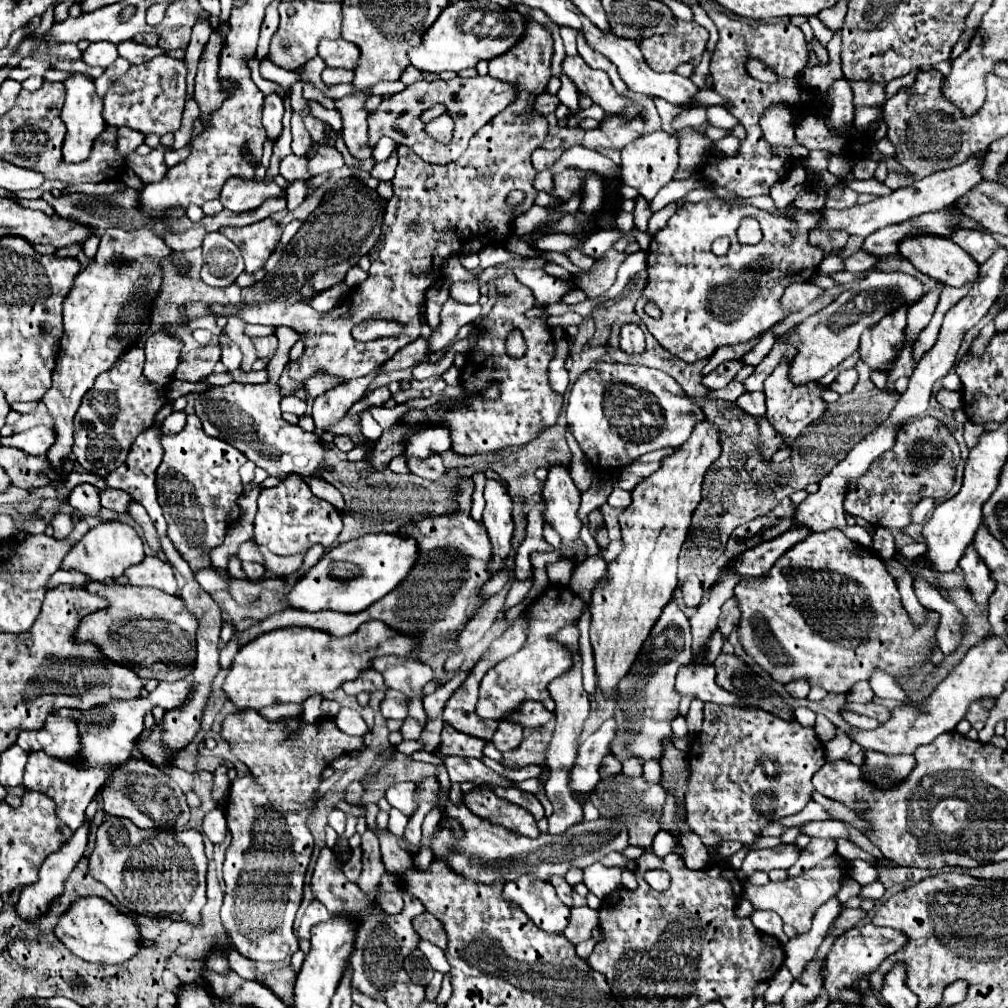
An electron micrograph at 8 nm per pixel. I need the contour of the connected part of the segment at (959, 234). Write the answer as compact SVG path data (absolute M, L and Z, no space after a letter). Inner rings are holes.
M959 228L951 234L951 238L963 238L963 248L969 250L969 254L975 258L977 264L983 264L997 248L1003 248L991 234L983 230L971 230L971 228Z

